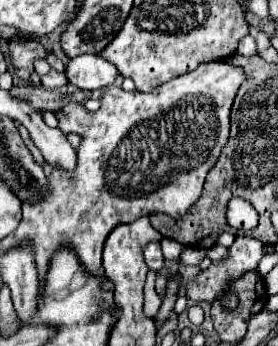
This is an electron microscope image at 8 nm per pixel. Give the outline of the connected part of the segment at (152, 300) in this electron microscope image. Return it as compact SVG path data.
M150 270L147 274L146 283L144 286L143 312L147 316L153 316L156 314L162 304L162 300L155 289L156 276L157 273Z

